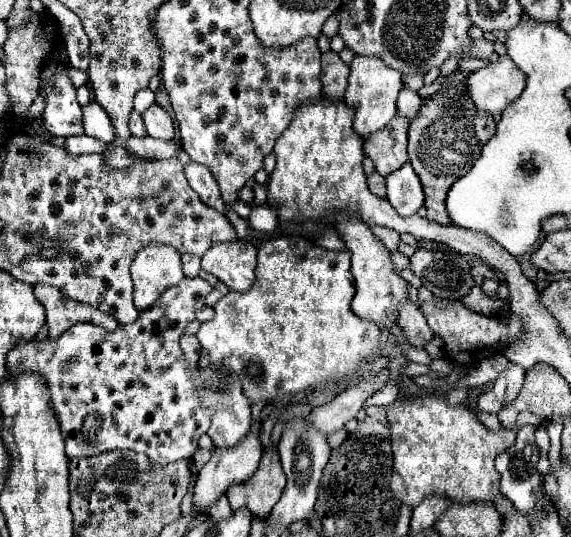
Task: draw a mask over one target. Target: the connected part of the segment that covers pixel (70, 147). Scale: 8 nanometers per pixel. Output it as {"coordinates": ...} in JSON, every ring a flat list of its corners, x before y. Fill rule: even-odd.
{"coordinates":[[81,134,81,136,69,136,65,140,65,150,71,156,83,154,83,152,99,152,101,154,103,148,107,148,107,144,103,144,103,142,95,140,95,138,89,138,85,134]]}

